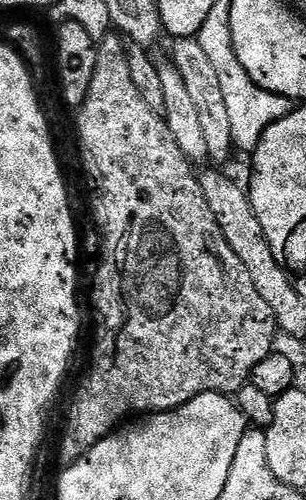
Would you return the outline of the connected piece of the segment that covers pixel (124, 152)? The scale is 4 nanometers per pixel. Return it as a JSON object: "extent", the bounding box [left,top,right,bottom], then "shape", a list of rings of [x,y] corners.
{"extent":[61,35,279,467],"shape":[[[106,35],[100,38],[95,59],[95,75],[91,75],[87,99],[79,106],[78,113],[81,114],[77,117],[77,137],[81,140],[80,164],[89,161],[89,167],[83,171],[84,176],[93,173],[90,182],[97,181],[97,185],[105,189],[105,193],[101,193],[101,216],[95,219],[96,224],[101,227],[103,237],[125,237],[125,241],[117,241],[117,245],[109,241],[109,249],[113,249],[113,257],[117,257],[117,269],[125,273],[125,277],[121,277],[121,285],[125,285],[125,301],[129,301],[129,321],[125,321],[125,333],[121,333],[121,341],[117,341],[117,345],[121,345],[121,349],[117,349],[117,357],[105,357],[105,361],[97,361],[97,369],[87,369],[85,378],[82,379],[81,386],[69,405],[69,418],[65,421],[65,434],[61,437],[61,461],[65,467],[74,465],[83,454],[91,451],[91,447],[95,447],[95,443],[109,436],[122,422],[134,415],[165,413],[169,409],[178,409],[183,403],[204,393],[235,395],[243,386],[249,384],[249,376],[251,371],[255,371],[256,365],[262,359],[267,359],[269,353],[274,352],[276,345],[273,344],[276,343],[277,337],[279,338],[275,315],[271,307],[267,307],[267,302],[260,297],[259,291],[255,291],[255,283],[251,280],[247,267],[243,267],[239,255],[235,255],[227,239],[223,239],[223,231],[219,231],[219,223],[215,223],[215,215],[211,215],[211,207],[207,207],[207,199],[203,199],[198,174],[193,174],[194,166],[185,158],[183,151],[179,151],[179,143],[175,143],[175,135],[171,135],[164,116],[151,111],[151,107],[147,107],[147,103],[143,103],[143,98],[139,96],[139,90],[131,80],[131,70],[127,67],[126,48],[126,42],[120,36]]]}

